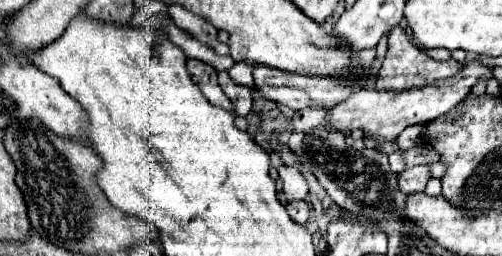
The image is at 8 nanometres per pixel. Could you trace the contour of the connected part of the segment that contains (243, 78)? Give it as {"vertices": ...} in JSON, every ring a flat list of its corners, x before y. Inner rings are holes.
{"vertices":[[234,63,234,67,228,71,230,79,238,85,246,85,252,87,254,79,252,79,252,65,250,63]]}

